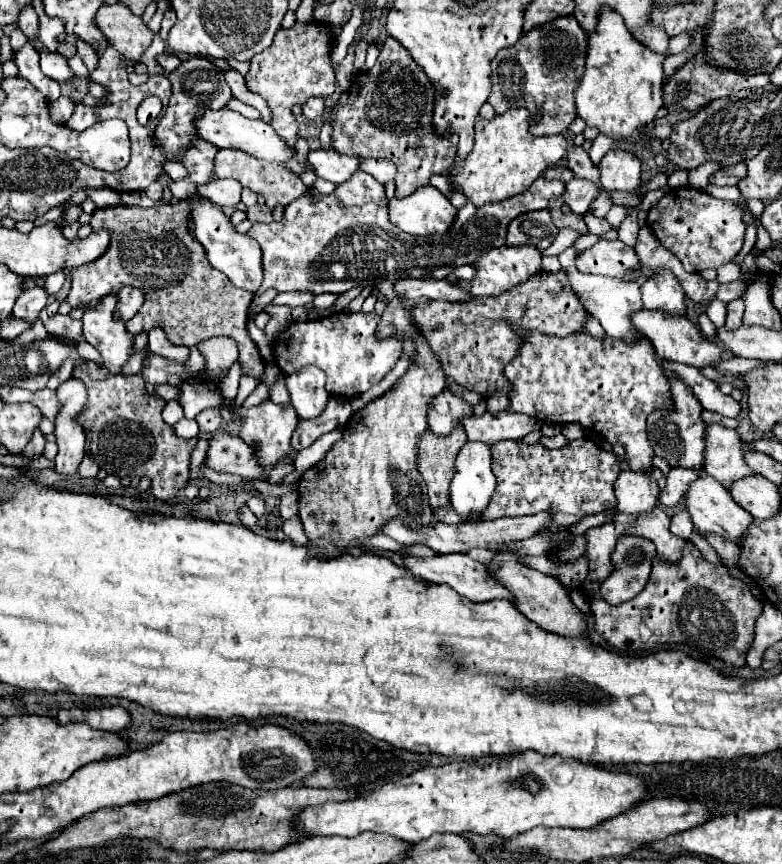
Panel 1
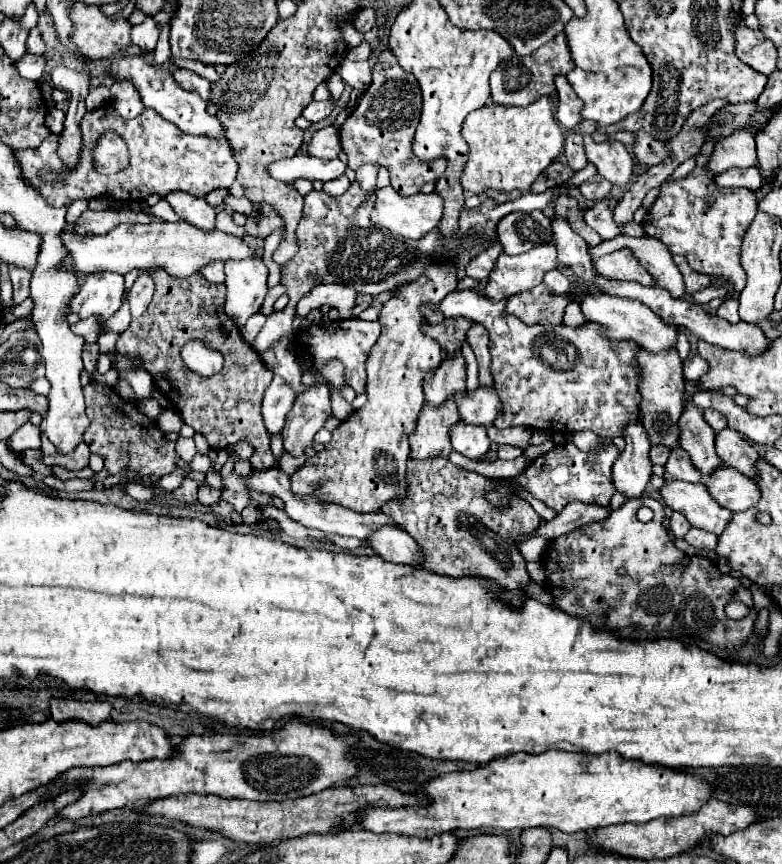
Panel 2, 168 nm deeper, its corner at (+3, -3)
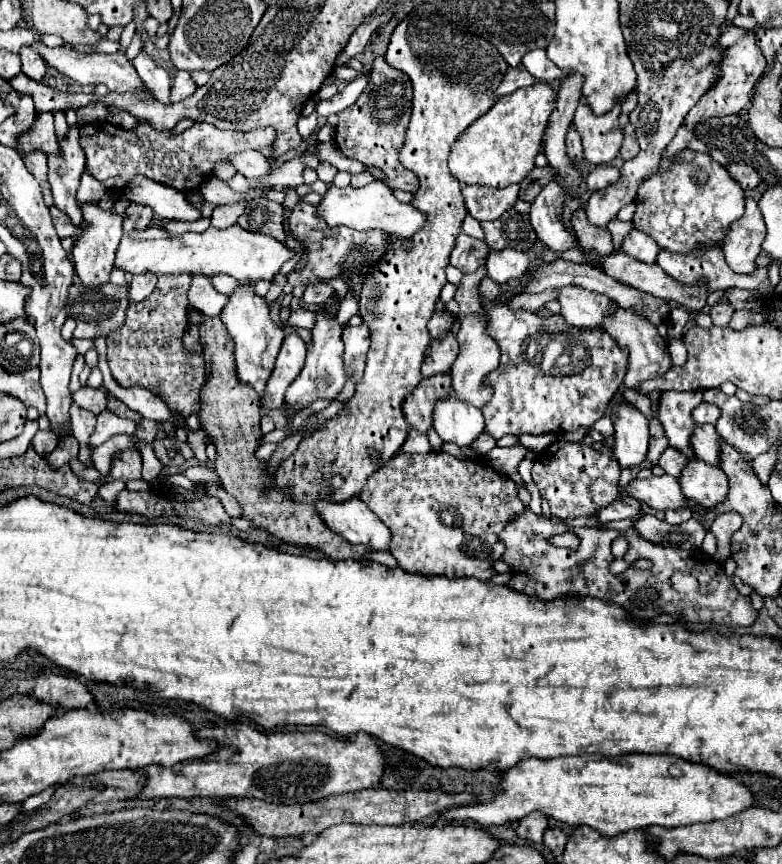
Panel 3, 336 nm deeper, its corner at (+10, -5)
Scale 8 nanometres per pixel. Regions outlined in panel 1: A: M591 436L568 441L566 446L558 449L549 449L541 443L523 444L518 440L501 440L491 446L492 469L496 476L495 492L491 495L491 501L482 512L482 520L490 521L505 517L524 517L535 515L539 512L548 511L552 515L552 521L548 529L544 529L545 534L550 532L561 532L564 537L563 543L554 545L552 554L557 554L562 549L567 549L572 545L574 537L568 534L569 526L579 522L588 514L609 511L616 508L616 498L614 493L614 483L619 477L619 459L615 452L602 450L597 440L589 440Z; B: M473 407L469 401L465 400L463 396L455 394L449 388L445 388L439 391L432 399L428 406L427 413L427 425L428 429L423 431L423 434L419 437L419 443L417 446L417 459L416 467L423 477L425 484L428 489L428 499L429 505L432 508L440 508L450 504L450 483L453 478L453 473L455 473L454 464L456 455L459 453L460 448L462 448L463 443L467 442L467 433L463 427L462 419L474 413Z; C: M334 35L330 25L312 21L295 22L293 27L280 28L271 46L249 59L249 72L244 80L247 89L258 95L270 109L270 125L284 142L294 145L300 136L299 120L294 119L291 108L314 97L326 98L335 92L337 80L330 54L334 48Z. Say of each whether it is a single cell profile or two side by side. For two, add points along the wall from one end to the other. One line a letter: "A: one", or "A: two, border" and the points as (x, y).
A: one
B: two, border (461, 421), (445, 435), (438, 435), (428, 429)
C: one

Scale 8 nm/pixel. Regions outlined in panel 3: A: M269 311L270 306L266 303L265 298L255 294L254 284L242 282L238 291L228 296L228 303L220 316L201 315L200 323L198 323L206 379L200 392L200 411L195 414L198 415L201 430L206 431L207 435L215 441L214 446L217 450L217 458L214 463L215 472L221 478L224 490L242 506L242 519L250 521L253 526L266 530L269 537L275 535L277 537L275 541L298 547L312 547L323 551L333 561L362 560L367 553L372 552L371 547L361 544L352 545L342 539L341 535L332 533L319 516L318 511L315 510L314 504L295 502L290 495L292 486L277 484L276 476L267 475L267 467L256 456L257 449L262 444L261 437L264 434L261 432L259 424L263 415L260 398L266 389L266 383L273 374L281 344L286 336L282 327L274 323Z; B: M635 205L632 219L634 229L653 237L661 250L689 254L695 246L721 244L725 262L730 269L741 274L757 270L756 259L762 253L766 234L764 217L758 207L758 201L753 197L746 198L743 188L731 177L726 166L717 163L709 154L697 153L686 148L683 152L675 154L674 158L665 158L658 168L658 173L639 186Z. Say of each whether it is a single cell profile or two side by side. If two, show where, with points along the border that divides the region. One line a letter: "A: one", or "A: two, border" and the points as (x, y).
A: two, border (220, 316), (234, 343), (237, 377), (260, 397)
B: two, border (745, 197), (742, 214), (727, 228), (721, 244)

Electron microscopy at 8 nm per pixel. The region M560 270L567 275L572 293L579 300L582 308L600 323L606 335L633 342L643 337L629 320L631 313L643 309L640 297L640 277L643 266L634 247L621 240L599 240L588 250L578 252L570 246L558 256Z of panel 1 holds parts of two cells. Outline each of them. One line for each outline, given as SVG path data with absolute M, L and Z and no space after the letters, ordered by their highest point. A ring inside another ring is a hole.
M601 239L588 250L580 252L577 265L578 269L584 273L623 279L623 281L639 280L643 272L642 262L639 261L634 247L626 245L626 243L618 239L614 240L614 242Z
M570 246L559 254L558 259L561 265L560 270L567 275L568 282L571 283L572 293L575 294L582 308L600 323L606 335L626 340L626 342L642 338L643 334L640 334L629 320L631 313L643 309L640 297L641 281L623 281L623 279L584 273L578 269L579 253L574 246Z

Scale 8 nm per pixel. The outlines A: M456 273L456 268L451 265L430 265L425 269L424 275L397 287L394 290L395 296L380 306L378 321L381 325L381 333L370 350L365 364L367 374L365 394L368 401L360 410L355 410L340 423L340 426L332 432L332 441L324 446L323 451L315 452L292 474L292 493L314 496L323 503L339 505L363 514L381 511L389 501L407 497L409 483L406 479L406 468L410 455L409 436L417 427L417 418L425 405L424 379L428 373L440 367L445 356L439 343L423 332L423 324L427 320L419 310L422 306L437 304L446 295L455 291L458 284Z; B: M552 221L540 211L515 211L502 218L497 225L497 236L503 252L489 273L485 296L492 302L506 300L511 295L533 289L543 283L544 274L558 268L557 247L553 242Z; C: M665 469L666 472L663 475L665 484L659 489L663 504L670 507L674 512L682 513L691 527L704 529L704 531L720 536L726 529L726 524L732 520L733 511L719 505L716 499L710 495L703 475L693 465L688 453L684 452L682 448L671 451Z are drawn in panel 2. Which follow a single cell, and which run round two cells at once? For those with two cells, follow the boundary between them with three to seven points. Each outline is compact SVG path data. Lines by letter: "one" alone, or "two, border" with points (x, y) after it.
A: one
B: two, border (552, 242), (539, 244), (519, 254), (511, 255), (503, 252)
C: two, border (703, 481), (672, 480), (665, 483)

